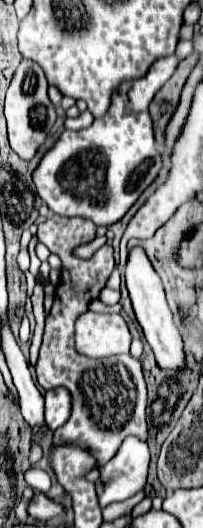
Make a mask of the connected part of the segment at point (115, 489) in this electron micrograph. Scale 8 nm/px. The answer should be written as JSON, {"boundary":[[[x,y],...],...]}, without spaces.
{"boundary":[[[128,436],[118,454],[100,468],[100,478],[94,482],[98,504],[104,508],[112,502],[122,502],[138,494],[146,486],[150,452],[146,442]]]}

